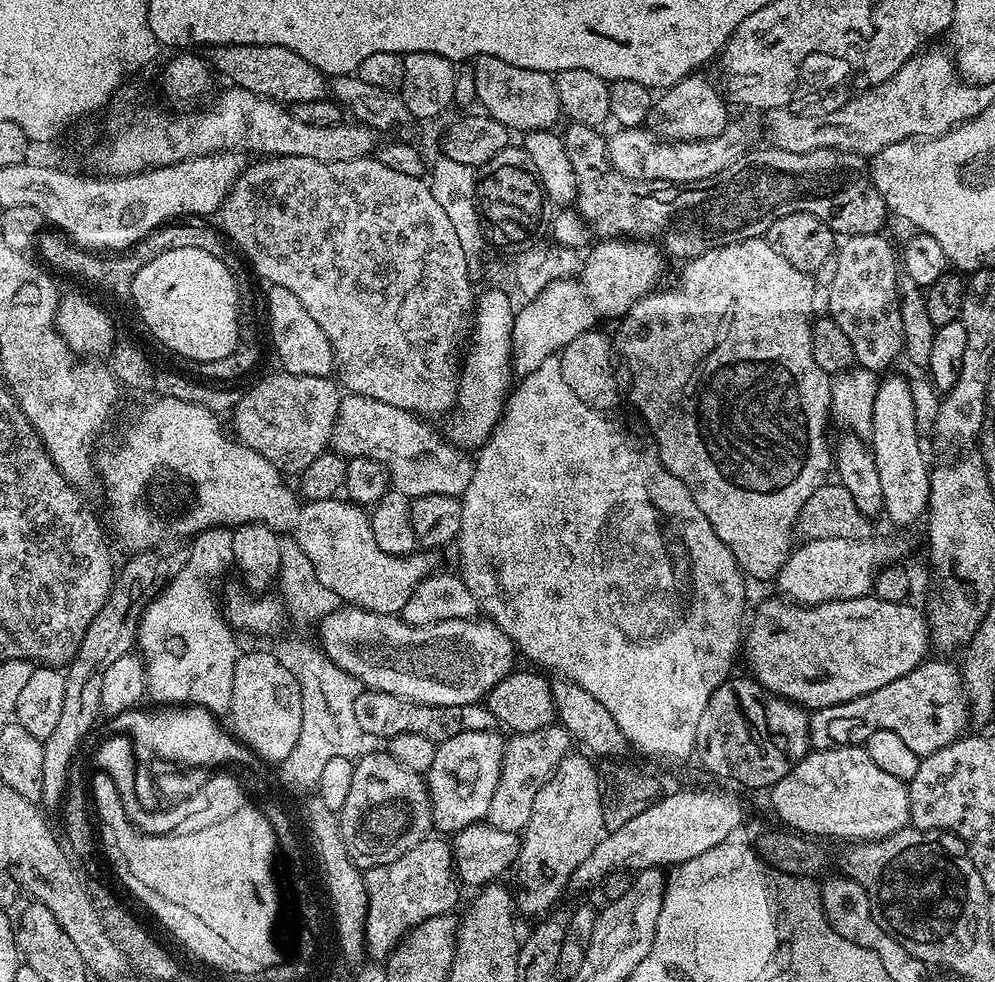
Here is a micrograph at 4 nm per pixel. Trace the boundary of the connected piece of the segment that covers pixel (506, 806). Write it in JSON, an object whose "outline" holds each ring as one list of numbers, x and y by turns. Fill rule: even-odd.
{"outline":[[559,723,547,724,542,730,522,732,511,737,504,746,504,761,500,771,500,781,494,790,494,798,490,802,487,823,498,830,519,833,527,828,530,814,534,810,534,798,538,798,538,790,556,772,556,767,569,755,574,741,565,728]]}

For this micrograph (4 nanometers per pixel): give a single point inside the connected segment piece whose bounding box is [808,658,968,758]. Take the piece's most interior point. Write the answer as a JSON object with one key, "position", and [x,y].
{"position":[926,708]}

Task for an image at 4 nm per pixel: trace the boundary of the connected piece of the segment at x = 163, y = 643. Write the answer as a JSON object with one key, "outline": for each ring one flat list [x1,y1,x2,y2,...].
{"outline":[[227,527,208,528,207,531,200,533,191,541,193,552,192,557,188,560,188,565,169,582,168,585,163,585,162,591,155,598,147,601,146,607,141,611,136,630,135,647,142,653,142,659,146,665,146,692,149,697,153,696,156,699,155,703,160,706,195,706,197,708,206,708,213,714,227,713,232,707,232,691,234,690,234,666,236,665,236,657,238,649,236,649,236,640,233,629,230,627,227,619,216,609,214,601,208,597,208,579,211,578,212,572,224,572,233,563,232,559,232,534]]}

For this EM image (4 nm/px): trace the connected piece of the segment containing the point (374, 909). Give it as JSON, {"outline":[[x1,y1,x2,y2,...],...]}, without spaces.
{"outline":[[447,839,423,840,403,854,405,856,389,864,380,864,364,872,364,885,368,887,368,917,376,924,386,922,392,934,398,934,400,941,425,922,451,913,458,889,454,879,452,846]]}

